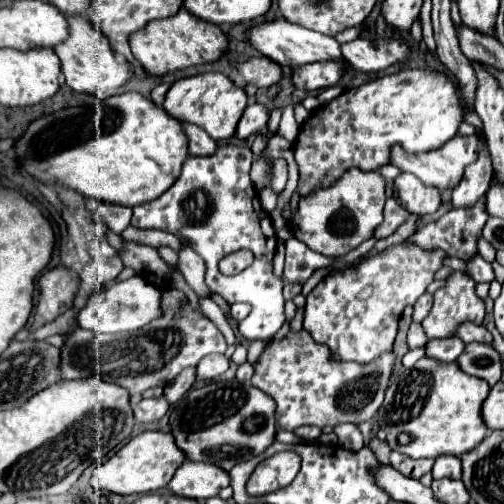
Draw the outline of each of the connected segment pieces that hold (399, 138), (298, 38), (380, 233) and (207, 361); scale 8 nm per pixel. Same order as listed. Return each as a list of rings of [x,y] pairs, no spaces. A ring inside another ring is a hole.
[[[406,68],[396,74],[370,80],[358,88],[346,90],[330,104],[324,104],[312,112],[312,116],[300,126],[294,146],[294,156],[300,168],[298,194],[304,196],[320,186],[330,186],[348,168],[354,166],[360,170],[380,170],[390,162],[390,148],[394,144],[400,144],[406,152],[436,150],[458,134],[458,126],[464,122],[464,112],[466,108],[462,106],[456,82],[448,74],[432,68]]]
[[[284,18],[272,20],[272,22],[262,22],[262,24],[256,24],[256,26],[248,28],[246,38],[262,56],[268,56],[268,58],[276,60],[278,64],[284,64],[284,66],[290,66],[290,68],[310,64],[310,62],[324,62],[328,58],[330,60],[340,60],[340,62],[346,64],[336,38],[314,32],[314,30],[308,30],[308,28],[302,28],[302,26],[292,24]]]
[[[388,198],[386,206],[384,206],[384,222],[376,228],[374,238],[380,240],[380,238],[390,236],[408,216],[410,216],[410,212],[406,208],[402,208],[394,198]]]
[[[208,354],[198,364],[198,378],[200,380],[212,380],[212,378],[220,376],[222,372],[226,372],[228,366],[230,366],[230,358],[226,358],[224,354]]]

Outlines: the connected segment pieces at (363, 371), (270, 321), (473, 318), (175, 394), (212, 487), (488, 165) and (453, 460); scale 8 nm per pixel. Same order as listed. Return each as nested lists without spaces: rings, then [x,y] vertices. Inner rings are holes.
[[[288,332],[282,340],[272,340],[254,362],[252,386],[260,388],[276,402],[276,422],[284,430],[300,426],[338,426],[344,422],[360,424],[370,420],[390,384],[396,364],[394,352],[384,352],[372,364],[348,364],[332,360],[326,344],[316,344],[308,332]]]
[[[240,144],[218,146],[216,154],[208,158],[190,156],[180,178],[170,190],[166,190],[160,198],[134,208],[132,226],[172,232],[182,242],[190,244],[206,264],[208,288],[224,296],[230,304],[248,302],[252,306],[250,315],[238,325],[244,338],[268,340],[284,324],[284,282],[272,272],[278,236],[274,226],[270,226],[270,214],[260,206],[260,198],[250,180],[250,166],[252,152],[248,146]],[[242,248],[254,254],[254,262],[236,276],[224,276],[218,270],[218,262],[226,254],[238,252]]]
[[[454,272],[446,286],[434,292],[434,306],[422,320],[428,340],[450,338],[464,322],[482,324],[484,302],[474,292],[476,282],[462,272]]]
[[[186,368],[184,372],[180,372],[180,376],[176,376],[176,380],[172,380],[172,384],[166,384],[164,388],[164,396],[168,398],[170,404],[178,402],[196,382],[196,368]]]
[[[184,460],[184,464],[176,470],[174,478],[170,480],[168,488],[184,498],[206,500],[218,496],[218,492],[228,484],[230,476],[222,468],[216,468],[214,464],[196,464]]]
[[[484,142],[480,146],[478,160],[474,164],[468,164],[460,184],[452,192],[454,208],[472,206],[488,190],[490,182],[492,182],[492,158],[490,158],[488,146]]]
[[[440,456],[440,458],[436,458],[434,468],[432,468],[432,476],[434,476],[434,480],[440,480],[440,478],[458,480],[462,476],[460,458],[456,458],[456,456]]]

